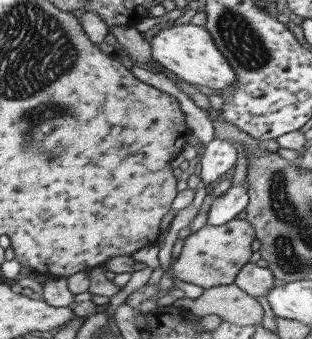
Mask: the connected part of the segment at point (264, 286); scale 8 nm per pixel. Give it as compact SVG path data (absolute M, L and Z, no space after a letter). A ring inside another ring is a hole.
M248 262L240 268L233 284L245 294L256 299L264 297L272 289L274 283L276 280L268 269L260 268L260 266Z

